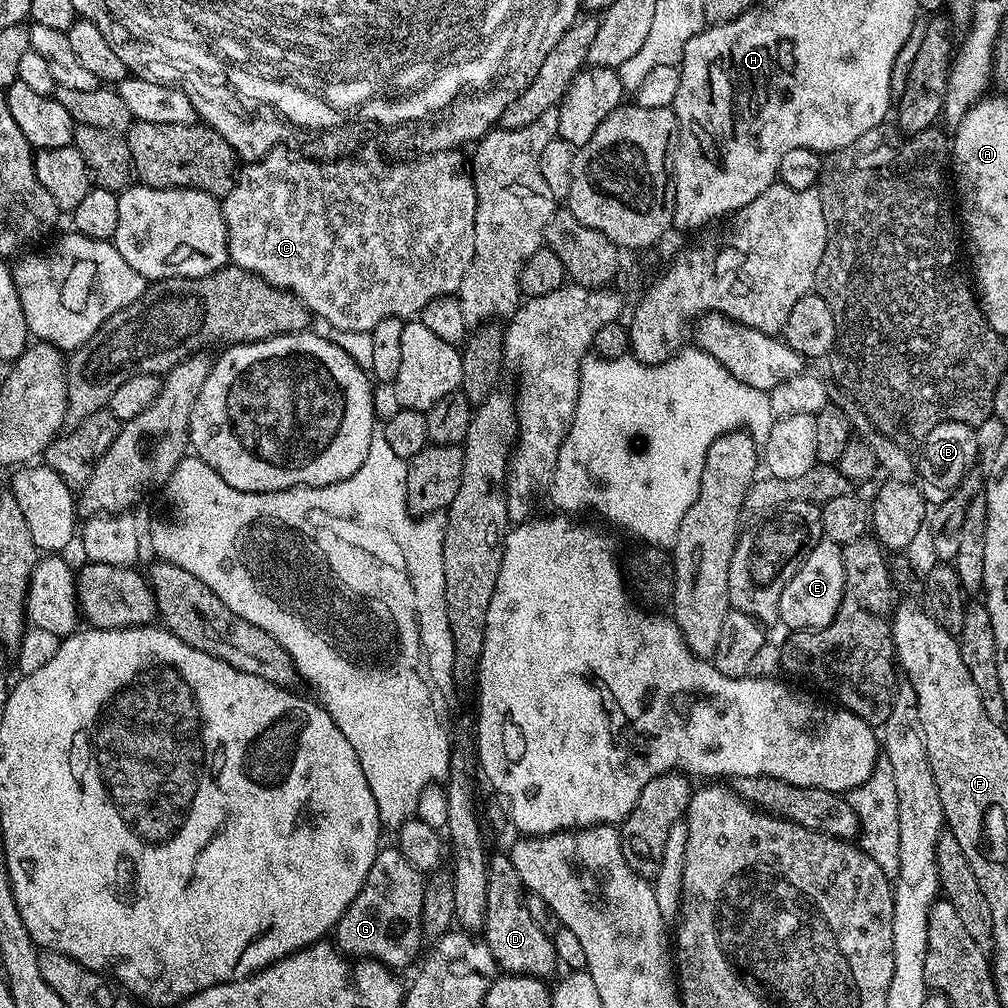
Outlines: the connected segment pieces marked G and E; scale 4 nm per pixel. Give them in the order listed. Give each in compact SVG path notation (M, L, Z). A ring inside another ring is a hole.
M381 847L374 858L374 866L370 866L370 874L366 874L366 882L362 886L362 890L358 890L354 902L350 902L350 906L342 914L342 918L334 929L334 943L345 957L377 960L379 964L384 964L387 968L400 970L399 968L406 967L416 955L418 955L417 957L421 955L422 933L419 923L414 922L412 876L414 877L414 869L408 865L399 847Z
M821 538L821 540L808 551L808 557L802 562L798 574L786 582L786 590L782 590L780 599L780 618L779 623L785 624L788 630L815 630L825 628L838 614L838 606L844 597L844 571L842 570L842 547L835 544L832 540Z

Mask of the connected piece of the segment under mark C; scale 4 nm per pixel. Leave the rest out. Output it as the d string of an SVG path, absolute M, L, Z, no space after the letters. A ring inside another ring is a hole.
M281 146L273 147L268 150L264 157L257 160L256 163L249 163L243 171L237 175L236 184L228 191L227 196L223 197L222 207L224 210L224 221L226 222L226 230L228 231L228 258L235 267L252 272L255 276L261 276L266 282L270 282L274 286L284 288L287 292L295 294L301 302L308 307L309 313L313 317L321 316L328 324L333 324L340 332L364 332L364 334L371 334L374 326L378 326L378 322L383 320L395 320L397 318L412 318L424 309L426 302L434 302L434 298L439 296L451 296L459 293L460 283L466 274L466 270L470 266L470 262L474 258L474 218L476 217L476 191L474 190L474 182L472 181L472 174L469 165L459 155L459 151L453 150L448 152L435 152L432 155L422 155L419 158L404 158L399 162L376 162L373 168L367 168L365 161L360 158L336 158L331 162L321 162L316 160L288 160L288 152Z

